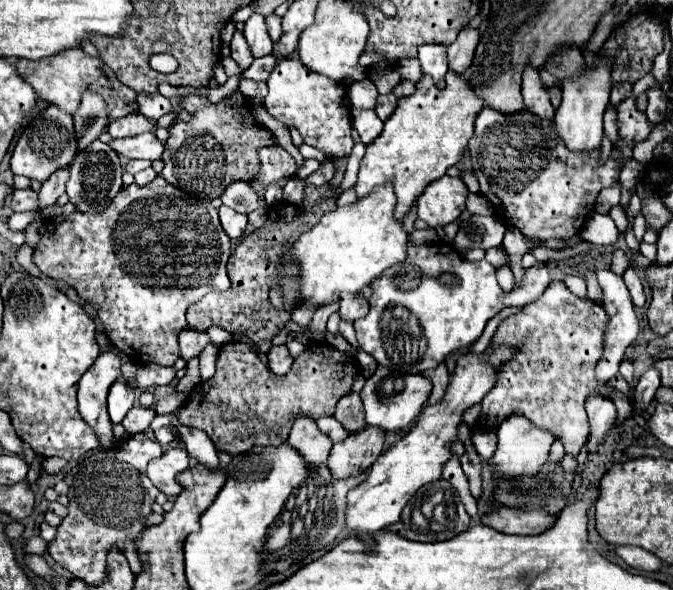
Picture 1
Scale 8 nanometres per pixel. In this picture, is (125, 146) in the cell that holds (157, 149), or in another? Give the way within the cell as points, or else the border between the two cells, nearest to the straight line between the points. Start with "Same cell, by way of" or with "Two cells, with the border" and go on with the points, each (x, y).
Same cell, by way of (141, 144)

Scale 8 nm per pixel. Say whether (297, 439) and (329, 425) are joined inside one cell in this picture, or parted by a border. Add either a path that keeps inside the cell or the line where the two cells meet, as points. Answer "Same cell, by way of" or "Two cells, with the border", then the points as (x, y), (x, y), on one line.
Two cells, with the border (316, 421), (319, 430), (323, 432), (323, 434), (326, 434), (332, 440), (333, 443)

